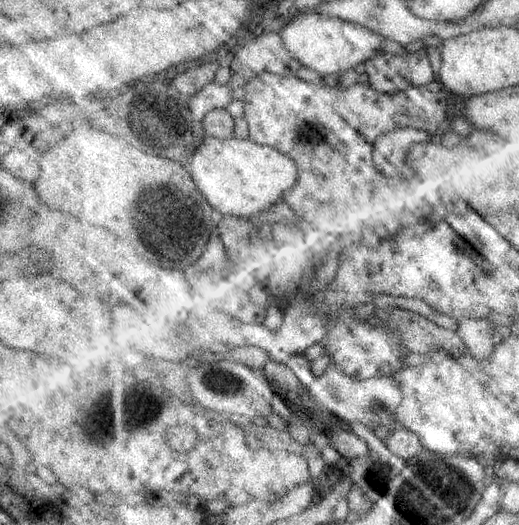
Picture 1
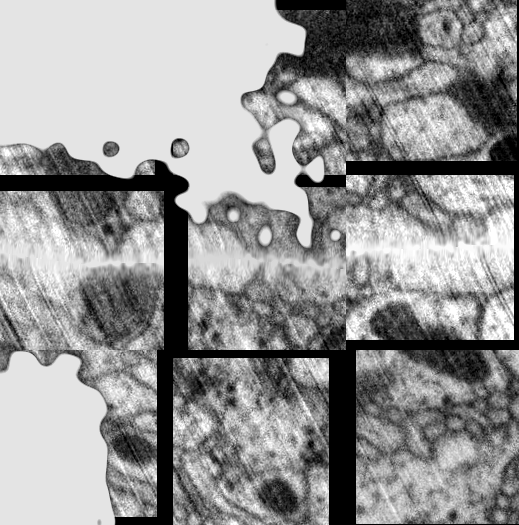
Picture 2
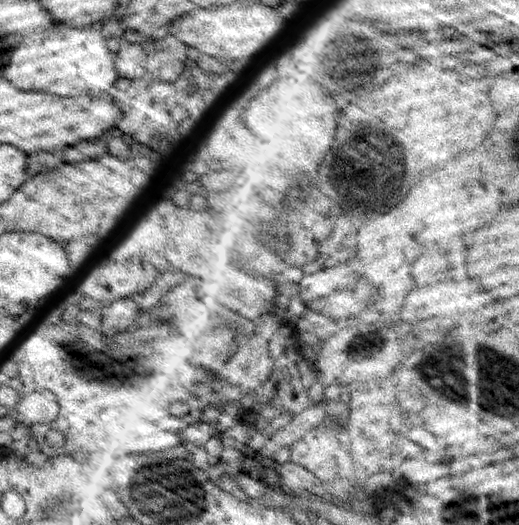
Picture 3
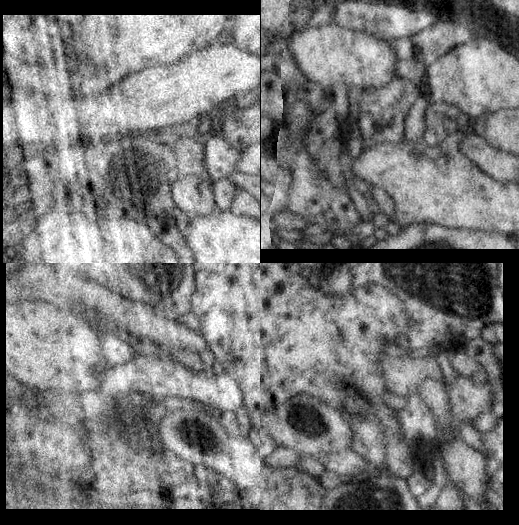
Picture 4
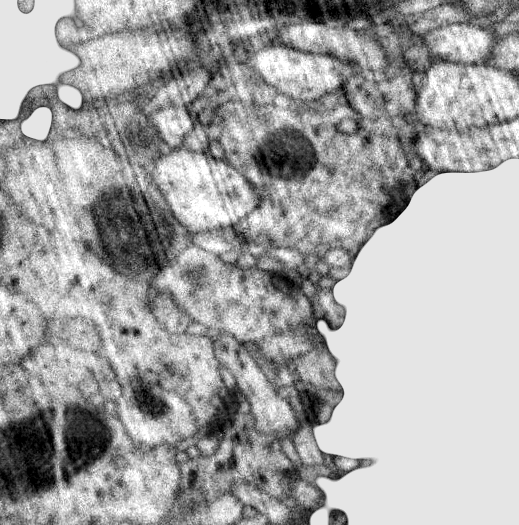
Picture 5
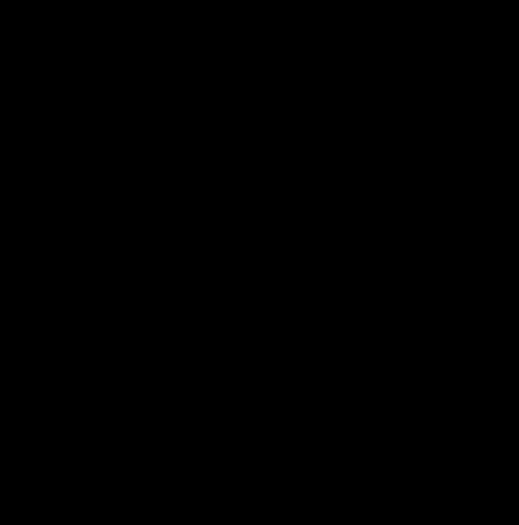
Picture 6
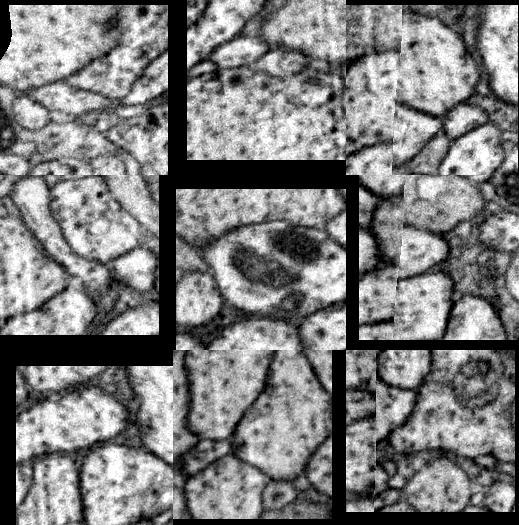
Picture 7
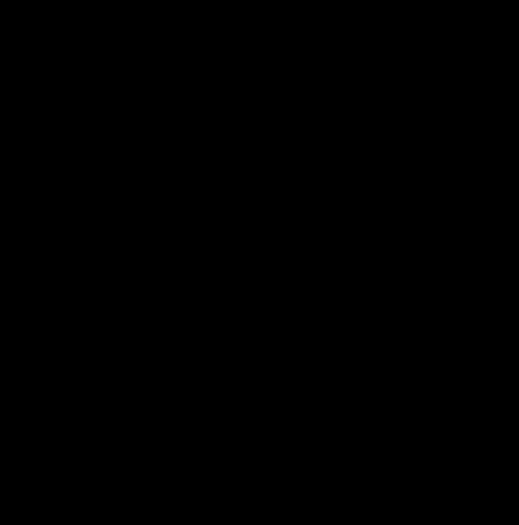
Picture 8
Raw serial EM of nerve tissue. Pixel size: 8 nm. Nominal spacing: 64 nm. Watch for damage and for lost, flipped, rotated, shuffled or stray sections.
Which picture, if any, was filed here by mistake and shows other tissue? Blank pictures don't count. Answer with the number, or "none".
7

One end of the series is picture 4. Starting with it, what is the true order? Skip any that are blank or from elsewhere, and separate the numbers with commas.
4, 2, 1, 3, 5

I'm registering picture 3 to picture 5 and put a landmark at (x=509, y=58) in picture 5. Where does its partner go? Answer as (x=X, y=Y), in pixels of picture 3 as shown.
(x=18, y=23)

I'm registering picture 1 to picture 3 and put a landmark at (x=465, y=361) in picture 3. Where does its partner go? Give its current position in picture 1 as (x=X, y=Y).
(x=123, y=399)

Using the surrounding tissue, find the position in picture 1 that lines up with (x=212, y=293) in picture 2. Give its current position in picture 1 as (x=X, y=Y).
(x=244, y=220)

